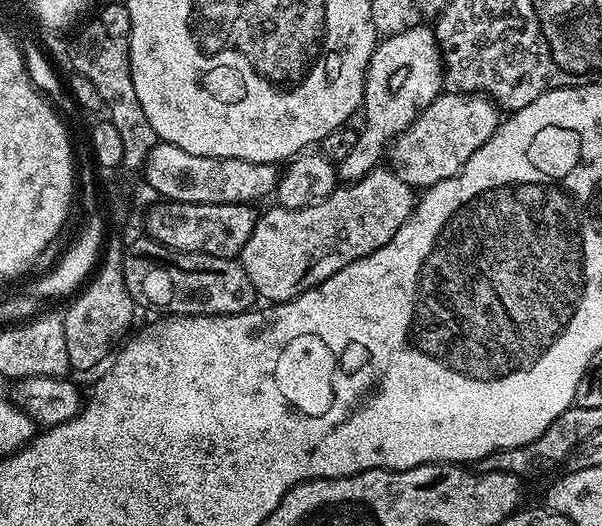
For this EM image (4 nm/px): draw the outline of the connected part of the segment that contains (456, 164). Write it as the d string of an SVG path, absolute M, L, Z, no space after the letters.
M440 93L390 144L390 166L413 189L426 189L453 177L493 137L501 122L500 108L485 95Z

